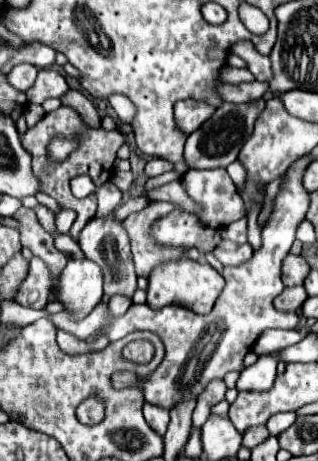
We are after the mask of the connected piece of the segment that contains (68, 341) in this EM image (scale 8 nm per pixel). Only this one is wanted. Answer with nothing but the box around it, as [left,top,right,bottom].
[58,332,106,354]

